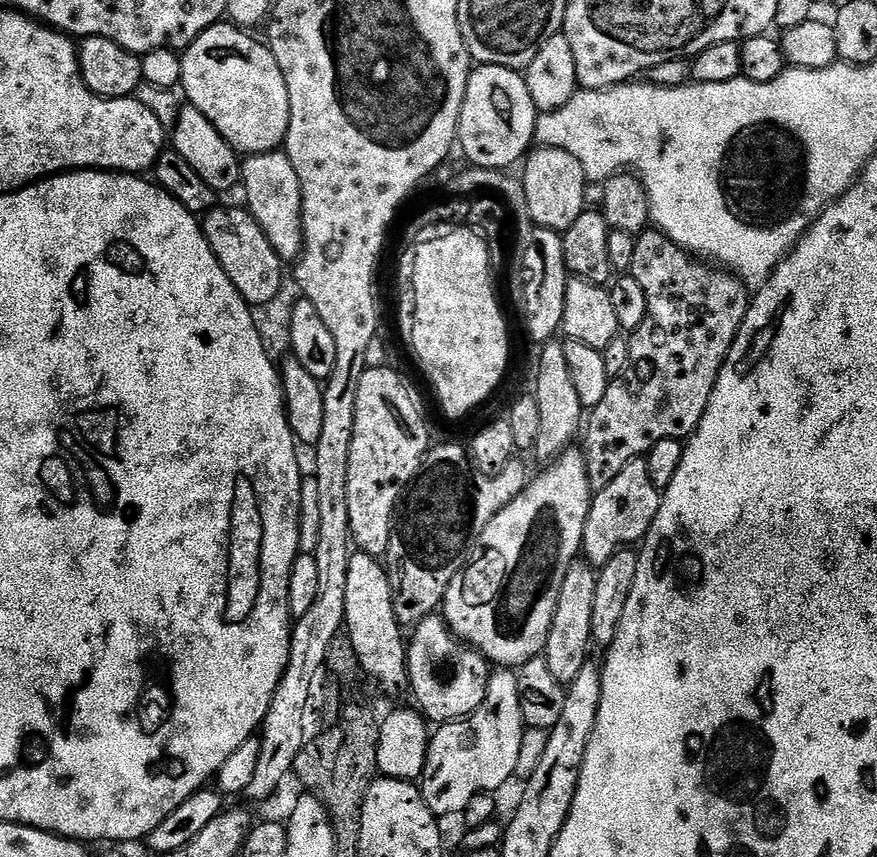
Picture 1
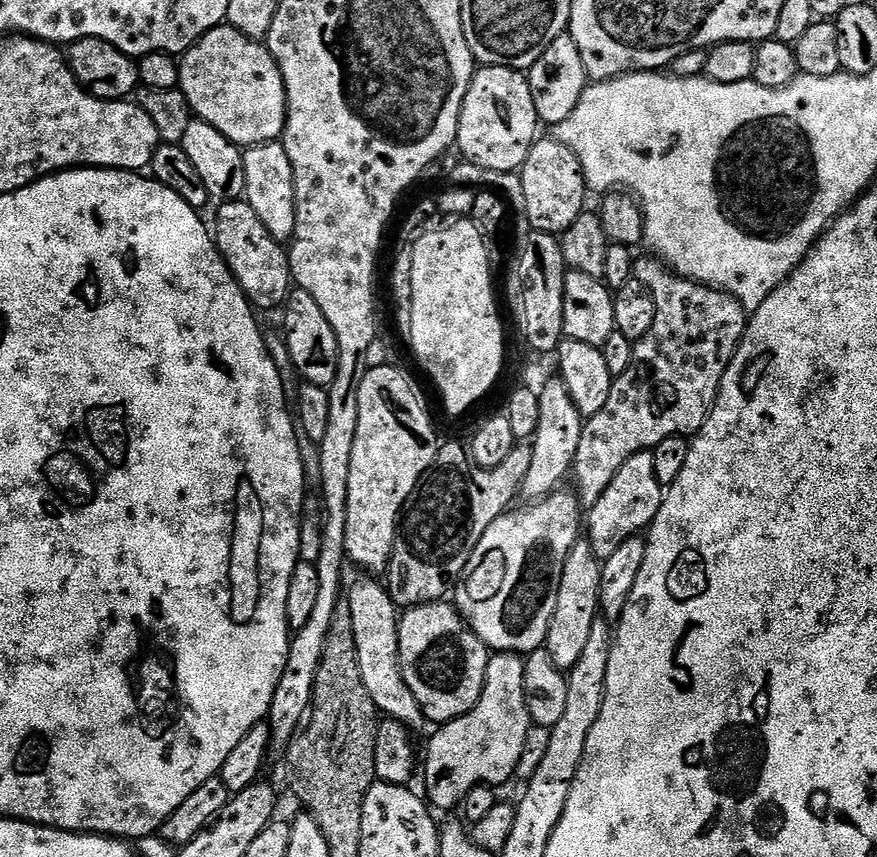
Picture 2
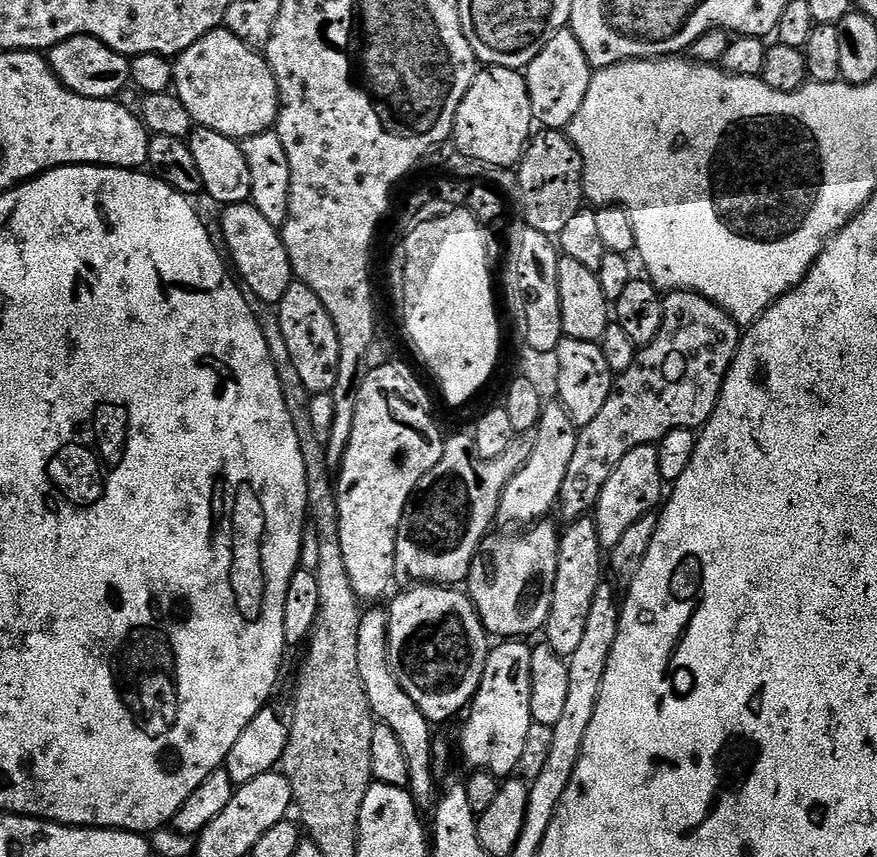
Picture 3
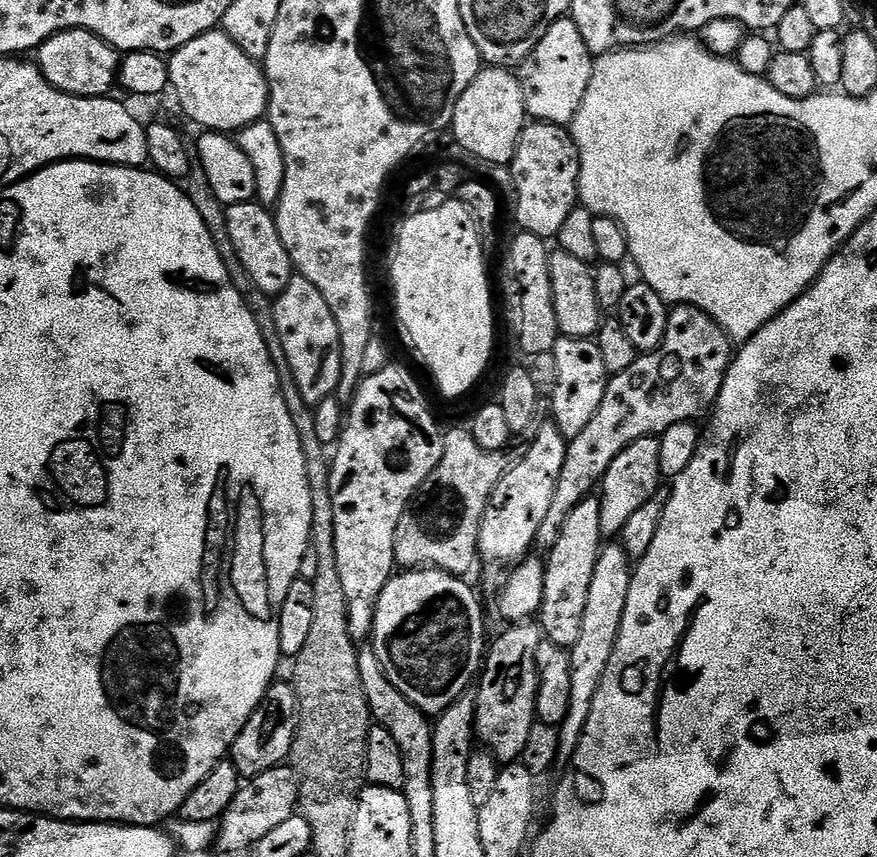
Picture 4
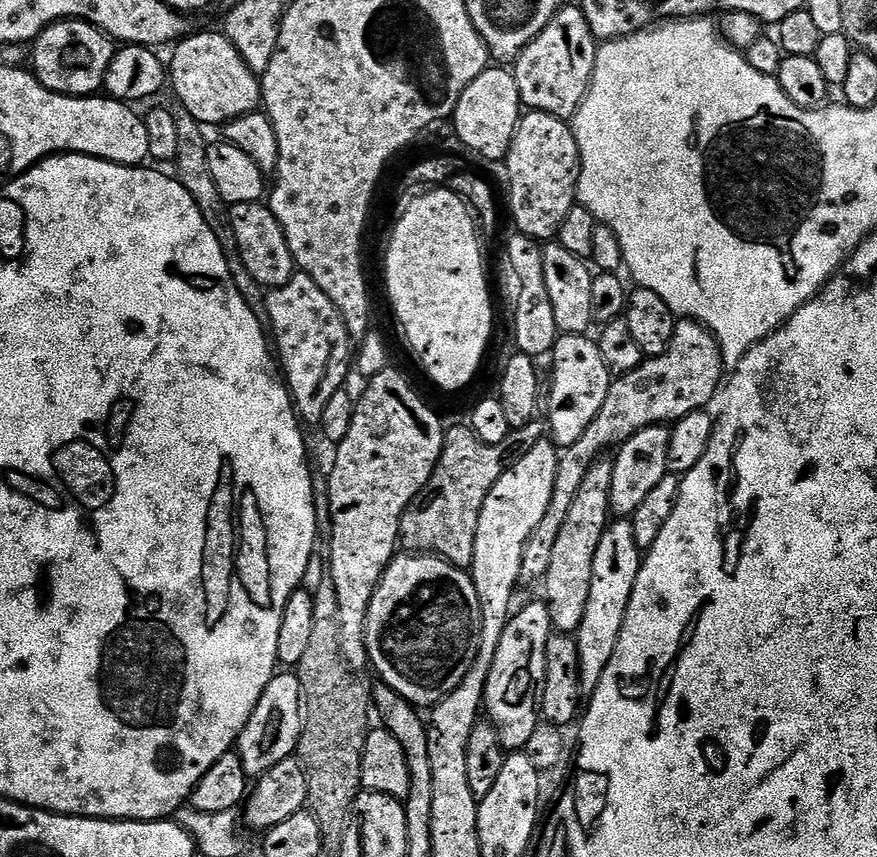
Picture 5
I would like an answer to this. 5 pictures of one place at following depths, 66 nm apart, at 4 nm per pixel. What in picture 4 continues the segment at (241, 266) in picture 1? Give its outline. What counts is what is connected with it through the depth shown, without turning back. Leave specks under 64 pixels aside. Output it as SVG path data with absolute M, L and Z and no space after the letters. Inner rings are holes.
M256 200L227 205L224 213L227 247L232 247L237 262L244 267L244 272L252 279L253 286L258 291L265 292L269 298L280 296L282 290L290 286L294 269L290 262L290 254L286 254L286 246L282 246L275 215Z

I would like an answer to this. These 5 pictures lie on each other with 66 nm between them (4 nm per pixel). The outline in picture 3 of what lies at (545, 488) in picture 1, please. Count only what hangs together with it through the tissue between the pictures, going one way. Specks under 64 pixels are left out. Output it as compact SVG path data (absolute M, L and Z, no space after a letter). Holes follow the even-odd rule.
M537 522L527 529L525 536L516 536L507 540L504 536L493 535L485 539L476 553L472 568L468 572L466 591L472 597L474 606L489 633L496 638L529 638L541 631L548 621L550 606L554 596L554 578L558 572L558 546L561 529L549 522Z

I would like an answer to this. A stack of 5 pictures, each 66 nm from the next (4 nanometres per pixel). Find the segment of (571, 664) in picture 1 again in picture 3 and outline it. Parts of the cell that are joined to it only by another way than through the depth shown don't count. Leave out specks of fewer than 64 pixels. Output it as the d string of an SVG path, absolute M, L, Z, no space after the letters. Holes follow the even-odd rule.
M576 518L571 521L572 525L566 527L560 534L560 545L558 546L558 572L554 578L554 596L550 606L548 621L543 626L542 636L547 644L554 650L554 654L565 658L572 656L574 650L578 650L582 642L582 634L586 631L586 618L590 615L590 605L594 603L594 594L602 583L600 567L605 567L606 552L598 542L598 530L596 521L592 518Z

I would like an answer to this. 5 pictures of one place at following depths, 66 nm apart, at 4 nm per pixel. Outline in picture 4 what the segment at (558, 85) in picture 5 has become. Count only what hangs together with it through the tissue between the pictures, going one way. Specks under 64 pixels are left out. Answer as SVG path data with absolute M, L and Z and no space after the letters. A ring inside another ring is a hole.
M570 18L554 22L554 26L542 34L542 42L538 42L538 46L534 46L531 54L518 66L525 113L542 124L571 125L582 106L582 98L586 98L593 63L592 52L576 23Z

